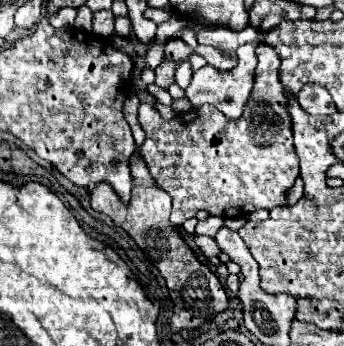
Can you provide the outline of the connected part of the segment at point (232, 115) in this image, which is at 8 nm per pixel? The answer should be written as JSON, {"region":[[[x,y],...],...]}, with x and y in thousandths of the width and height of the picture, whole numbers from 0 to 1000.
{"region":[[[727,121],[727,127],[709,127],[692,139],[692,185],[680,202],[640,208],[599,185],[576,208],[564,208],[558,237],[541,254],[541,283],[558,295],[564,312],[610,301],[610,306],[634,312],[657,341],[692,347],[703,335],[703,318],[709,318],[709,306],[727,283],[727,266],[733,266],[733,214],[738,214],[738,133]]]}

